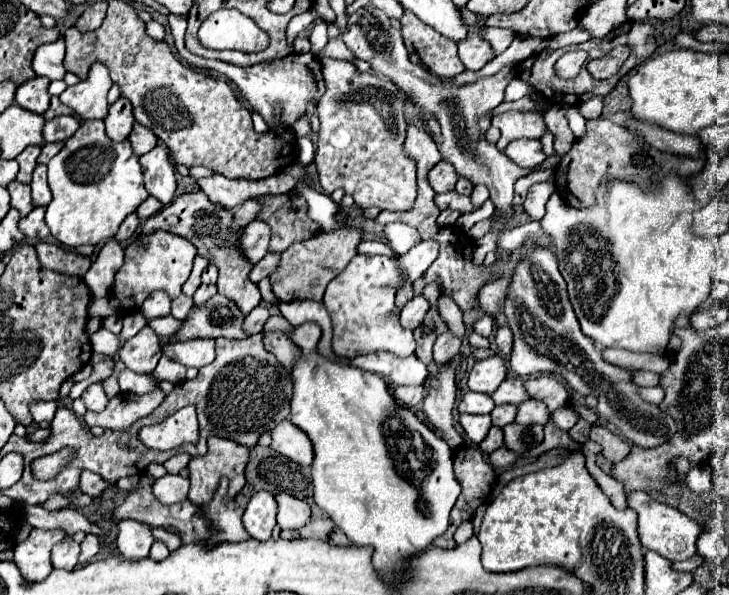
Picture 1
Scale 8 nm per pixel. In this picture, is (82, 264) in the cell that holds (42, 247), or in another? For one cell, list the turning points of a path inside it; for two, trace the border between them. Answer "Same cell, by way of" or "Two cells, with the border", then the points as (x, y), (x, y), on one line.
Same cell, by way of (45, 259)

